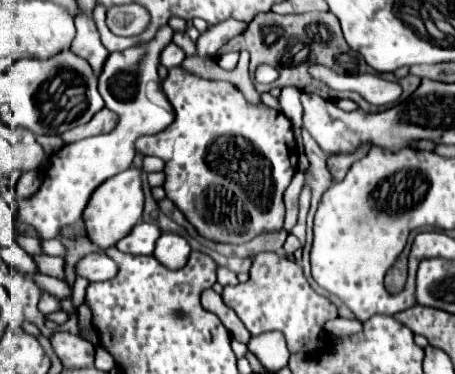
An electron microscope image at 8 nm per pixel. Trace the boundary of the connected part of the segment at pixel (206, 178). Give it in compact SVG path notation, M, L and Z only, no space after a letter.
M182 68L168 72L166 80L162 82L162 90L174 106L176 118L168 130L140 138L136 150L140 150L144 156L158 156L166 162L166 198L170 198L184 212L200 236L214 242L244 244L260 232L280 230L284 222L282 194L298 170L299 155L290 120L268 106L250 106L228 82L202 80L184 72Z

